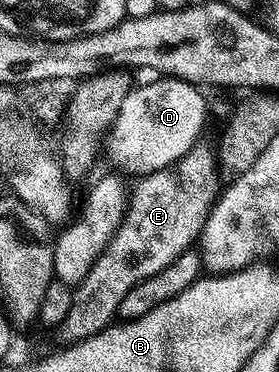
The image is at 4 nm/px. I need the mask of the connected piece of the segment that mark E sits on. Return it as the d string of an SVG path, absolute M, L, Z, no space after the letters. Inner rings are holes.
M197 142L191 150L171 168L163 168L157 172L152 172L148 176L139 177L135 181L136 189L131 189L128 198L128 209L124 211L122 222L118 226L116 233L110 238L106 250L90 266L90 274L73 291L72 301L70 302L70 314L66 314L63 323L60 324L58 335L64 342L75 342L85 340L94 334L98 334L103 328L117 319L120 303L126 294L138 282L158 274L166 266L170 266L182 253L189 251L199 241L200 231L204 229L208 215L216 205L217 199L222 191L220 184L220 172L218 167L218 156L215 151L208 149L204 142Z

